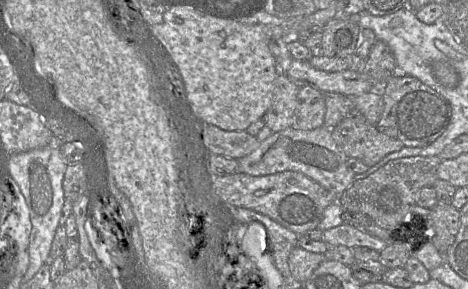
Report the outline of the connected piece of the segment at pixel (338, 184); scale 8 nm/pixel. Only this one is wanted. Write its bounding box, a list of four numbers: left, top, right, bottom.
[237,127,356,197]

